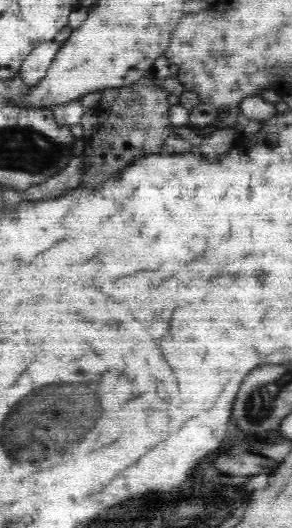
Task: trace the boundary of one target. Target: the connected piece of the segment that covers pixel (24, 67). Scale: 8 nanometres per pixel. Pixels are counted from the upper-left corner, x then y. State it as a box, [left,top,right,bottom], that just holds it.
[19,41,61,86]

